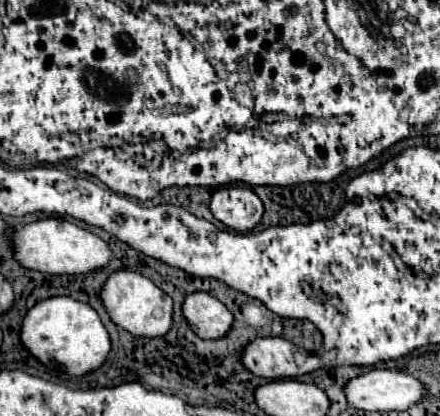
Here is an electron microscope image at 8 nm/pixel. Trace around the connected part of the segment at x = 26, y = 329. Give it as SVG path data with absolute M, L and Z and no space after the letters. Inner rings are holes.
M53 296L27 310L21 322L19 340L39 362L45 366L57 362L71 376L83 376L99 368L111 350L111 340L99 314L89 304L77 302L69 296Z

